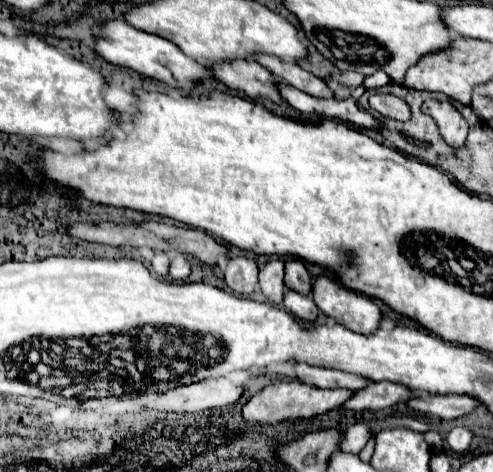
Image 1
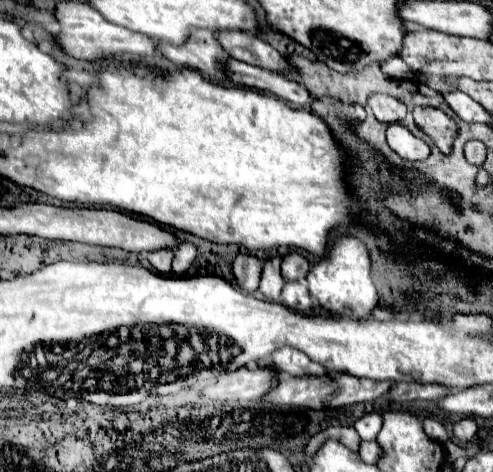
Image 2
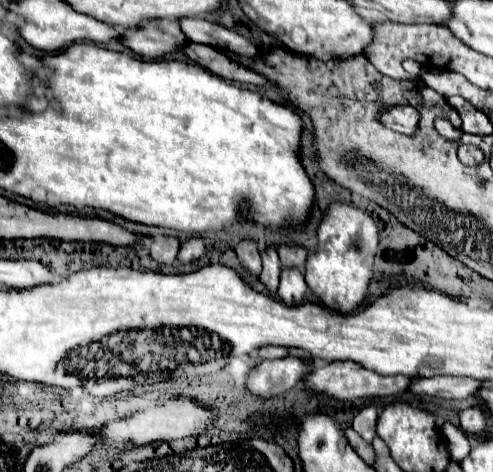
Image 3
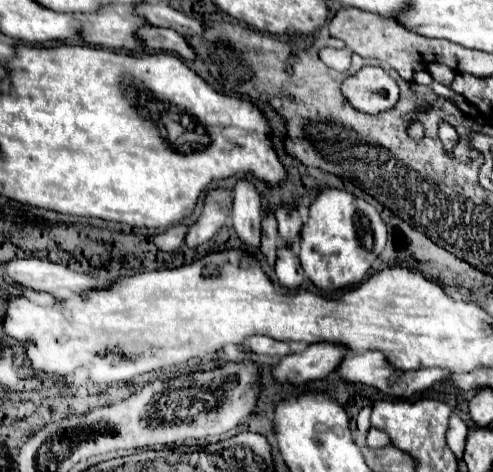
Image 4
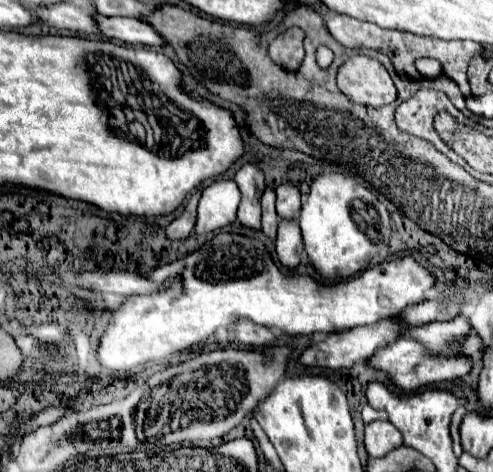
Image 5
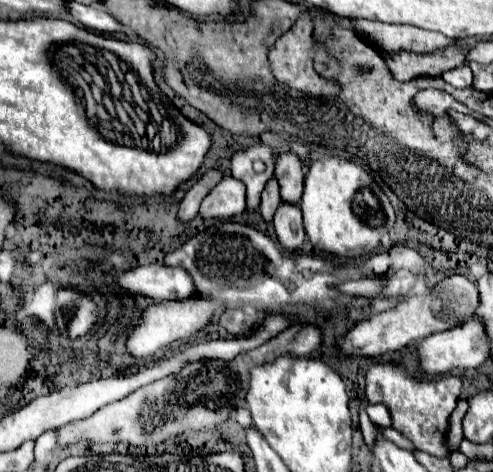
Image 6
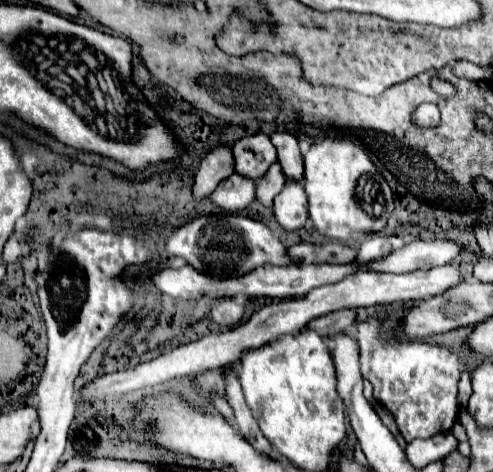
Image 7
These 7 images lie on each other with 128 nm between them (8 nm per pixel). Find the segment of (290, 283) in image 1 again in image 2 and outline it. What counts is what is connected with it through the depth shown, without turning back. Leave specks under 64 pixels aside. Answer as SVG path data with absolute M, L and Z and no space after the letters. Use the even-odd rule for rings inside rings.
M292 252L282 260L282 276L284 276L284 280L304 278L308 274L308 270L310 270L310 262L298 252Z

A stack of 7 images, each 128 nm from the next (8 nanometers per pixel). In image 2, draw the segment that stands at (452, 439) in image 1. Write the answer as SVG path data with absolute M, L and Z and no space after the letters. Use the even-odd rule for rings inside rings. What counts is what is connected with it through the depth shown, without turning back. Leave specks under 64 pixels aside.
M462 418L454 424L454 436L460 442L468 442L476 434L476 422L472 418Z

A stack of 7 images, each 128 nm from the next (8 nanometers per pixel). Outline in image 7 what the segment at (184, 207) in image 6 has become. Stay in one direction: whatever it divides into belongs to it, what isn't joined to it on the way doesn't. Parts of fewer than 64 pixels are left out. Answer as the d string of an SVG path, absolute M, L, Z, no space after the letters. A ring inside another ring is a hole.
M228 146L210 150L194 176L194 186L192 186L194 200L208 198L210 192L232 172L234 172L234 158L232 158L232 150Z

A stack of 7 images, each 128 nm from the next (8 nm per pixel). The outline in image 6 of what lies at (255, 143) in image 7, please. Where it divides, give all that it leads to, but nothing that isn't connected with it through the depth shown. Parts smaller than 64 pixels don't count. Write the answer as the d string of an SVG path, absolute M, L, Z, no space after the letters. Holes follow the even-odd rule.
M250 146L232 156L232 176L246 184L246 210L258 210L264 184L274 174L274 158L268 146Z

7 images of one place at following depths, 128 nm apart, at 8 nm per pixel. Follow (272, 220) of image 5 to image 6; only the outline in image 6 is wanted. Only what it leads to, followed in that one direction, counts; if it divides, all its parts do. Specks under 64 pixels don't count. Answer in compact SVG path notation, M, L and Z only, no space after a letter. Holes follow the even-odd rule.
M272 178L268 180L264 192L262 192L262 202L260 202L260 214L266 222L272 222L272 216L276 212L276 208L280 208L282 204L282 198L280 198L280 192L278 192L278 182Z

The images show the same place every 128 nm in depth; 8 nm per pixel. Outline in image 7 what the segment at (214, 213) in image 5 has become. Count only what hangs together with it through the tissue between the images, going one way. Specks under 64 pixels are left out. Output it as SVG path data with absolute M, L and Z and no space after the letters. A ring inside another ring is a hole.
M232 174L230 178L222 180L222 184L218 184L218 188L210 194L210 200L218 208L234 214L244 210L254 200L254 190L256 188L252 180L246 180L240 174Z

